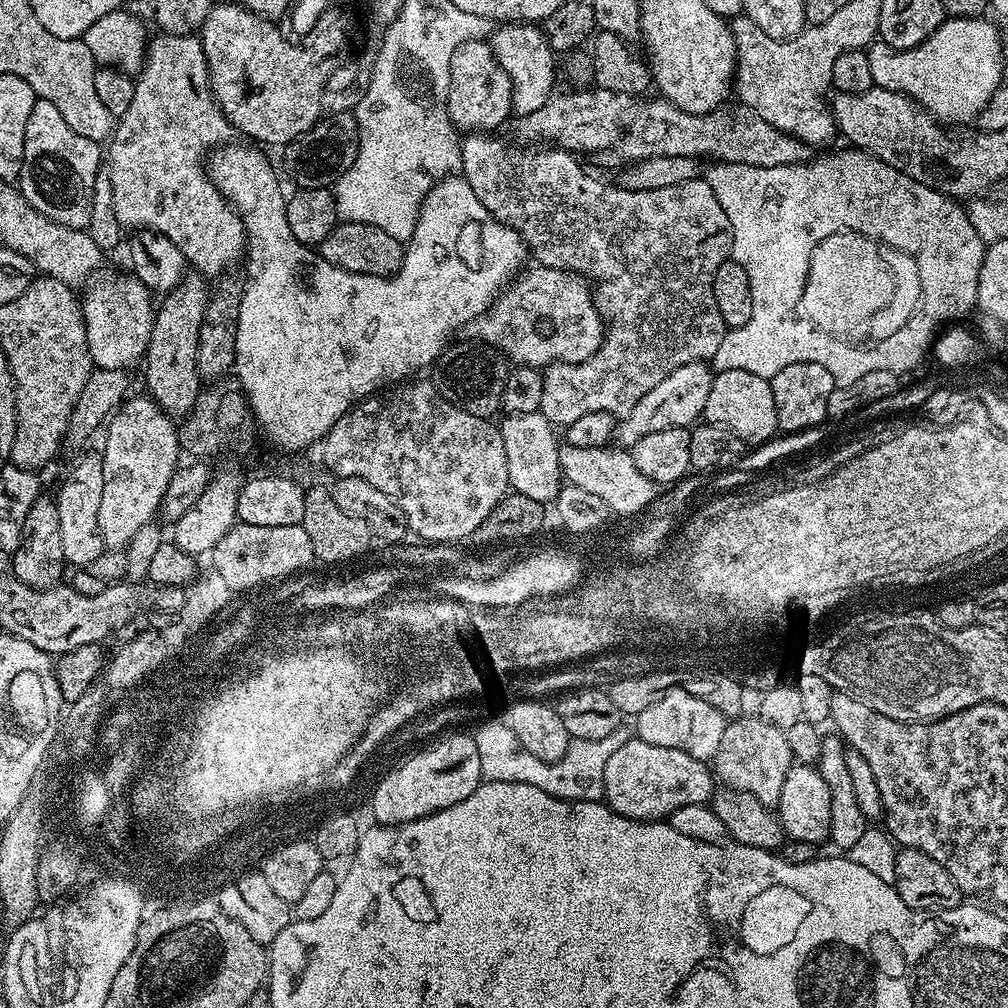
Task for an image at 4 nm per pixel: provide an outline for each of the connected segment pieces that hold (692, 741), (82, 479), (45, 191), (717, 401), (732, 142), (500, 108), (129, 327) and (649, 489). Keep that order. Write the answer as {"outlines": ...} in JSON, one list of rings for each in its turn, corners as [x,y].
{"outlines":[[[[681,686],[669,690],[665,696],[658,698],[658,702],[650,702],[646,710],[642,710],[634,717],[634,724],[636,724],[635,739],[650,742],[650,746],[670,746],[670,750],[682,750],[690,754],[690,758],[712,762],[718,754],[718,745],[722,742],[722,730],[726,730],[728,720],[718,710],[714,710],[710,702],[702,702],[702,698],[690,694],[687,687]]],[[[84,456],[69,474],[55,497],[58,506],[58,534],[62,534],[62,554],[72,566],[92,566],[102,553],[98,532],[98,505],[102,502],[102,462],[100,456]]],[[[39,98],[26,122],[26,146],[18,187],[34,210],[62,226],[87,229],[94,202],[94,178],[102,170],[102,148],[97,141],[70,130],[55,106]]],[[[750,370],[717,371],[712,378],[710,394],[706,397],[703,419],[707,423],[729,428],[745,445],[766,443],[778,432],[778,412],[769,377],[750,374]]],[[[645,99],[644,109],[641,112],[639,109],[626,125],[628,152],[633,161],[658,156],[712,156],[708,158],[725,164],[790,166],[813,159],[814,152],[809,144],[770,126],[766,118],[761,118],[745,104],[725,102],[709,112],[687,112],[669,100],[655,99]]],[[[484,38],[462,42],[458,50],[450,54],[450,122],[460,130],[496,130],[492,128],[498,127],[508,115],[513,115],[513,112],[512,83],[506,70],[502,70],[502,66],[492,55],[491,43]]],[[[103,272],[93,275],[82,292],[88,349],[96,368],[128,370],[131,364],[139,365],[143,361],[144,351],[148,349],[154,319],[154,296],[134,274],[119,276],[116,272]]],[[[565,443],[560,450],[560,471],[569,484],[588,490],[602,498],[612,514],[632,518],[643,512],[658,495],[658,486],[638,466],[634,466],[631,455],[624,450],[608,452],[604,448],[583,448]]]]}

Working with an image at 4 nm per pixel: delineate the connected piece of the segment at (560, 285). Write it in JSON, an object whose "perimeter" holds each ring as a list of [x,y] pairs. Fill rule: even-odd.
{"perimeter":[[[532,266],[532,269],[530,269],[529,272],[527,272],[527,270],[521,271],[519,275],[517,275],[516,279],[513,280],[512,283],[492,301],[492,305],[470,321],[466,328],[467,331],[473,332],[469,333],[471,333],[479,343],[489,344],[491,348],[497,348],[501,354],[508,357],[509,361],[511,361],[513,365],[519,366],[521,364],[525,364],[531,368],[538,368],[541,370],[547,368],[549,364],[581,364],[582,362],[586,362],[602,346],[604,333],[606,331],[604,318],[600,315],[600,311],[596,309],[594,292],[590,287],[589,281],[576,272],[567,272],[566,270],[546,268],[543,266]]]}

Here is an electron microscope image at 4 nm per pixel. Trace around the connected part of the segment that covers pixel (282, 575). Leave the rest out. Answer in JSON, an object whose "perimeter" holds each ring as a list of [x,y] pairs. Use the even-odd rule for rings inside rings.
{"perimeter":[[[235,523],[227,534],[214,545],[210,553],[211,571],[217,571],[234,594],[260,590],[263,584],[271,585],[311,569],[316,560],[310,534],[303,524],[294,526],[250,526]]]}

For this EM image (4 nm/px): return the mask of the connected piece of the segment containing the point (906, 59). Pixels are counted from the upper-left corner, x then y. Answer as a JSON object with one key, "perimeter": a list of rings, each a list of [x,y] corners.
{"perimeter":[[[948,18],[918,46],[892,48],[889,44],[876,42],[867,49],[867,53],[875,87],[904,93],[945,125],[971,125],[1002,84],[1000,32],[988,18]]]}

